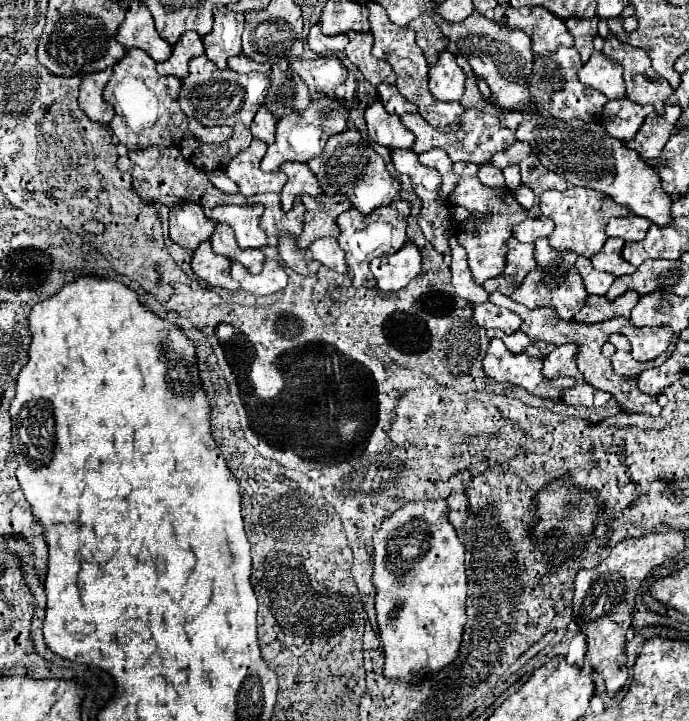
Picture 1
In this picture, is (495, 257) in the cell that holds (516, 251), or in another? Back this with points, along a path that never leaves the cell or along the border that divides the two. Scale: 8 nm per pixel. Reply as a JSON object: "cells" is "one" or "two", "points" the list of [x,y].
{"cells":"two","points":[[483,285],[487,280],[499,276],[499,274],[502,274],[503,270],[505,270],[506,243],[507,240],[509,240],[509,238],[512,237]]}

